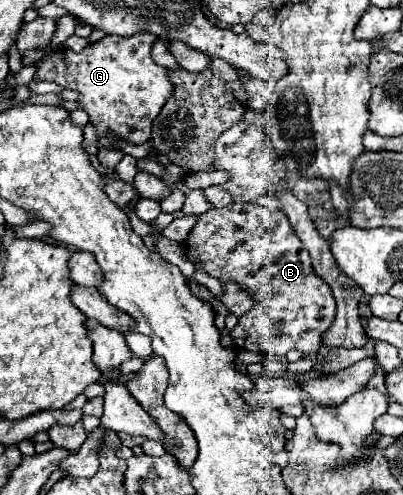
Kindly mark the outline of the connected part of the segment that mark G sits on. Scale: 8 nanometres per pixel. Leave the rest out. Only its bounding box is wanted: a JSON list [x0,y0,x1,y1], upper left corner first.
[35,34,175,144]

